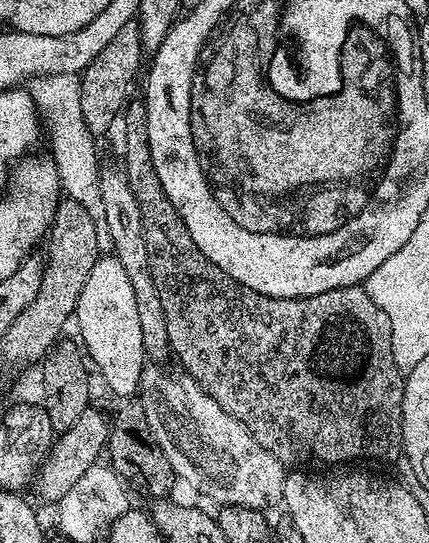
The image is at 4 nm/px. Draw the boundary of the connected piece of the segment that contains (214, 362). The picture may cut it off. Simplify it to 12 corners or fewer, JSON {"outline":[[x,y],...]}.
{"outline":[[139,195],[171,355],[284,468],[402,482],[366,286],[274,299]]}

